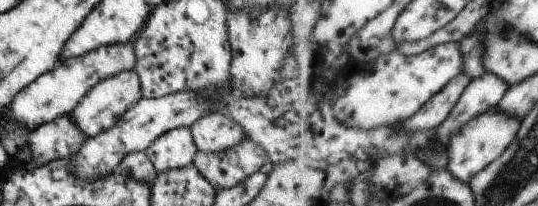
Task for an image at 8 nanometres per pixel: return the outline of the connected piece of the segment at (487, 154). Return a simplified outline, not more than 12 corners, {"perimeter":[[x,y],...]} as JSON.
{"perimeter":[[499,105],[450,138],[447,168],[469,183],[513,145],[522,118]]}

